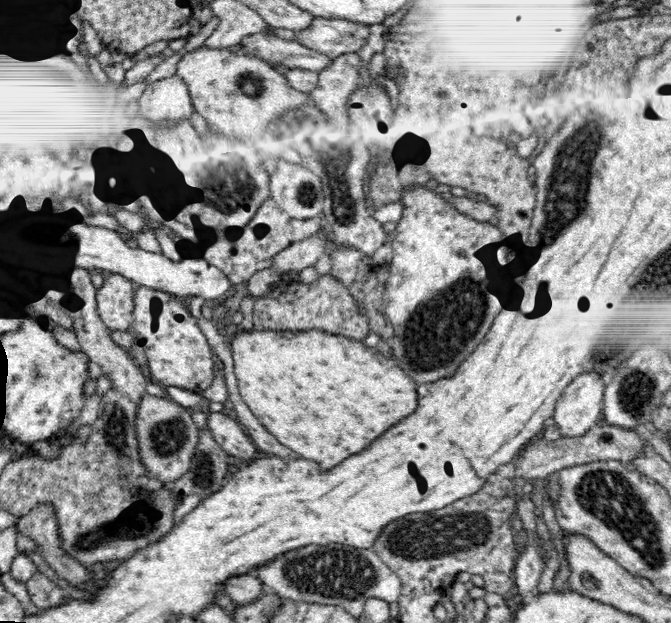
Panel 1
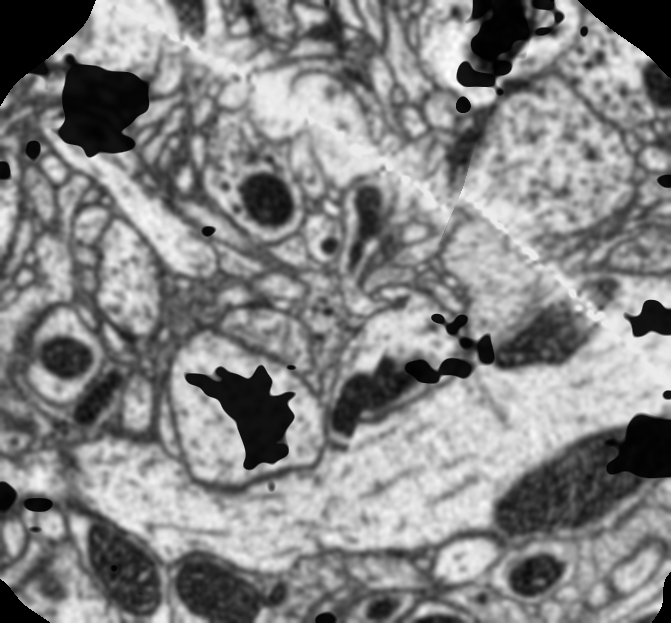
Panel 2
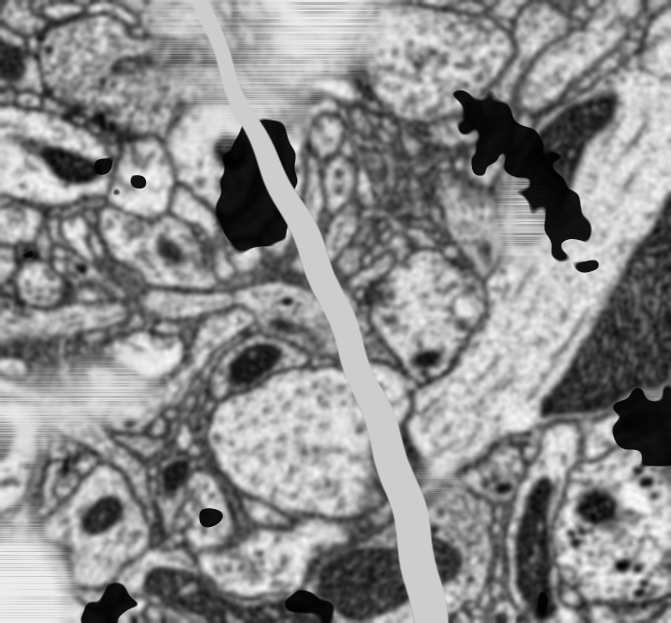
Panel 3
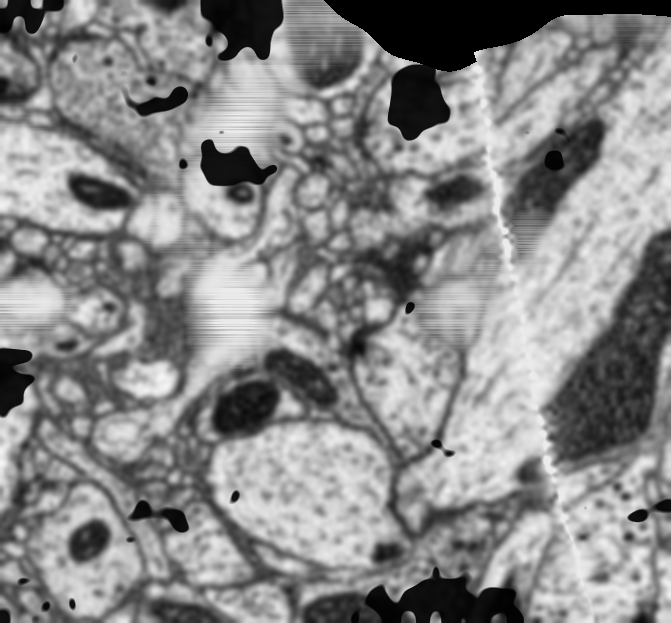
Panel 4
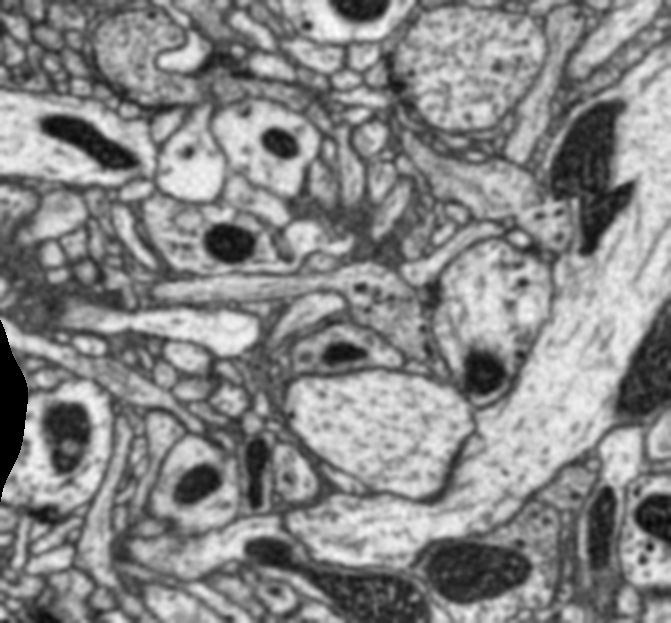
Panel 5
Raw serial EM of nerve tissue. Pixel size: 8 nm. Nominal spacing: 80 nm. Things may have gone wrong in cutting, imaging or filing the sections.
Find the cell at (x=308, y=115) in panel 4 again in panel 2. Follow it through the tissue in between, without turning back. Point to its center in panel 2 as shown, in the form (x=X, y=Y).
(x=403, y=59)

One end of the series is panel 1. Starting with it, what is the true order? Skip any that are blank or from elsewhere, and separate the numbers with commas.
1, 2, 5, 3, 4

